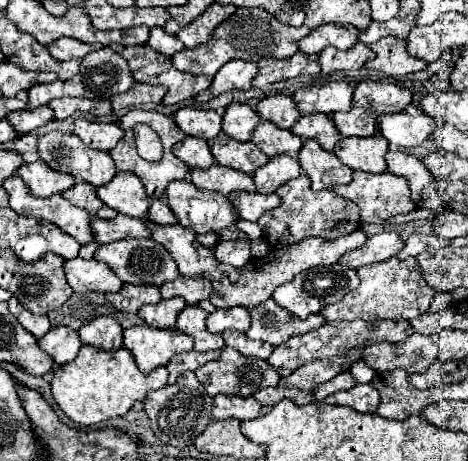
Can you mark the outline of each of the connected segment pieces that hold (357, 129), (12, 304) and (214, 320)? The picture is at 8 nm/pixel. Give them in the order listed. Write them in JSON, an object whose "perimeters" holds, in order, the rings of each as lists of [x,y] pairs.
{"perimeters":[[[[361,81],[353,93],[353,103],[347,113],[333,113],[333,121],[345,137],[371,137],[379,117],[399,113],[411,103],[411,91],[393,83]]],[[[15,297],[9,299],[9,311],[11,311],[11,315],[17,317],[17,321],[19,321],[31,335],[35,335],[35,339],[41,339],[41,337],[51,329],[51,323],[49,323],[49,317],[47,317],[47,315],[33,315],[33,313],[27,311],[25,307],[21,307]]],[[[233,307],[233,309],[217,309],[207,317],[207,329],[211,333],[223,333],[225,329],[237,329],[245,333],[249,329],[251,317],[249,311],[243,307]]]]}

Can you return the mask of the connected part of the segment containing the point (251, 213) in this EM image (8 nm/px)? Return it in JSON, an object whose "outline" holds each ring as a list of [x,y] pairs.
{"outline":[[[231,193],[229,195],[231,205],[237,209],[241,219],[247,221],[257,221],[265,211],[275,209],[281,199],[271,193],[271,195],[259,195],[259,193]]]}

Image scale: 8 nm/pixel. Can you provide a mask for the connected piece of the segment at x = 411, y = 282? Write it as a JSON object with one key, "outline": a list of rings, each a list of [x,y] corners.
{"outline":[[[389,259],[385,263],[373,263],[367,267],[359,267],[359,287],[347,293],[341,301],[335,305],[329,305],[321,313],[325,315],[327,321],[353,321],[353,319],[363,319],[363,321],[381,321],[381,319],[413,319],[419,317],[419,313],[425,313],[435,297],[433,287],[425,281],[421,275],[421,269],[417,265],[417,259]]]}

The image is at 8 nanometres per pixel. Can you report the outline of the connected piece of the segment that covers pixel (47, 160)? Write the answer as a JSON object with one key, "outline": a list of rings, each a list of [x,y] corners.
{"outline":[[[59,131],[45,133],[39,139],[37,147],[39,147],[39,157],[41,157],[41,161],[45,165],[49,165],[51,169],[55,169],[59,173],[69,173],[77,181],[87,181],[87,183],[91,183],[95,187],[99,187],[103,183],[109,183],[115,177],[115,173],[117,173],[115,161],[111,159],[109,153],[87,147],[75,133],[59,133]]]}

